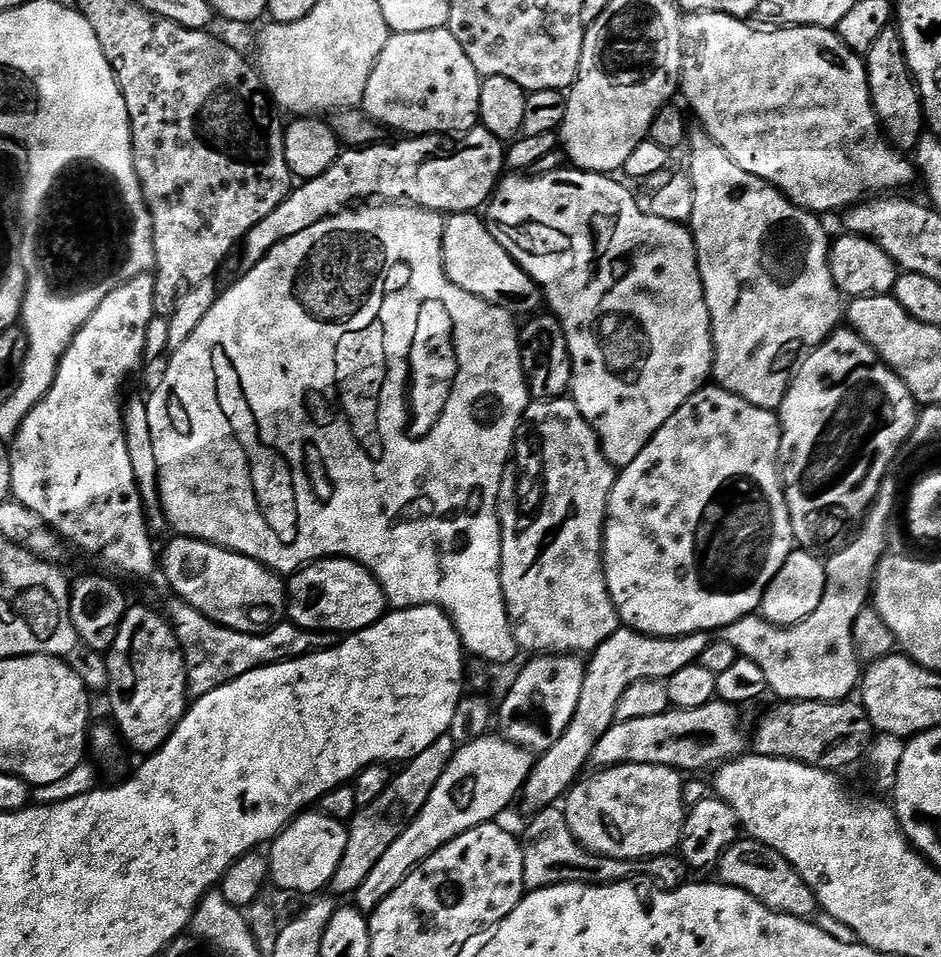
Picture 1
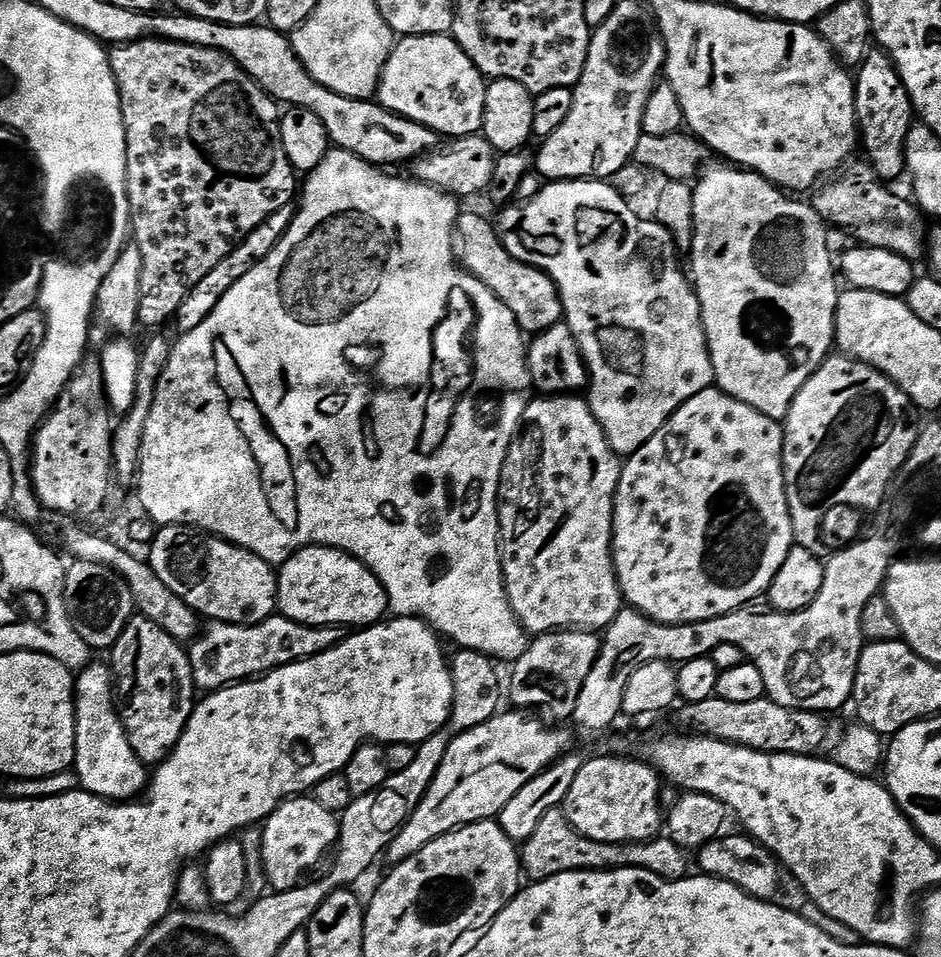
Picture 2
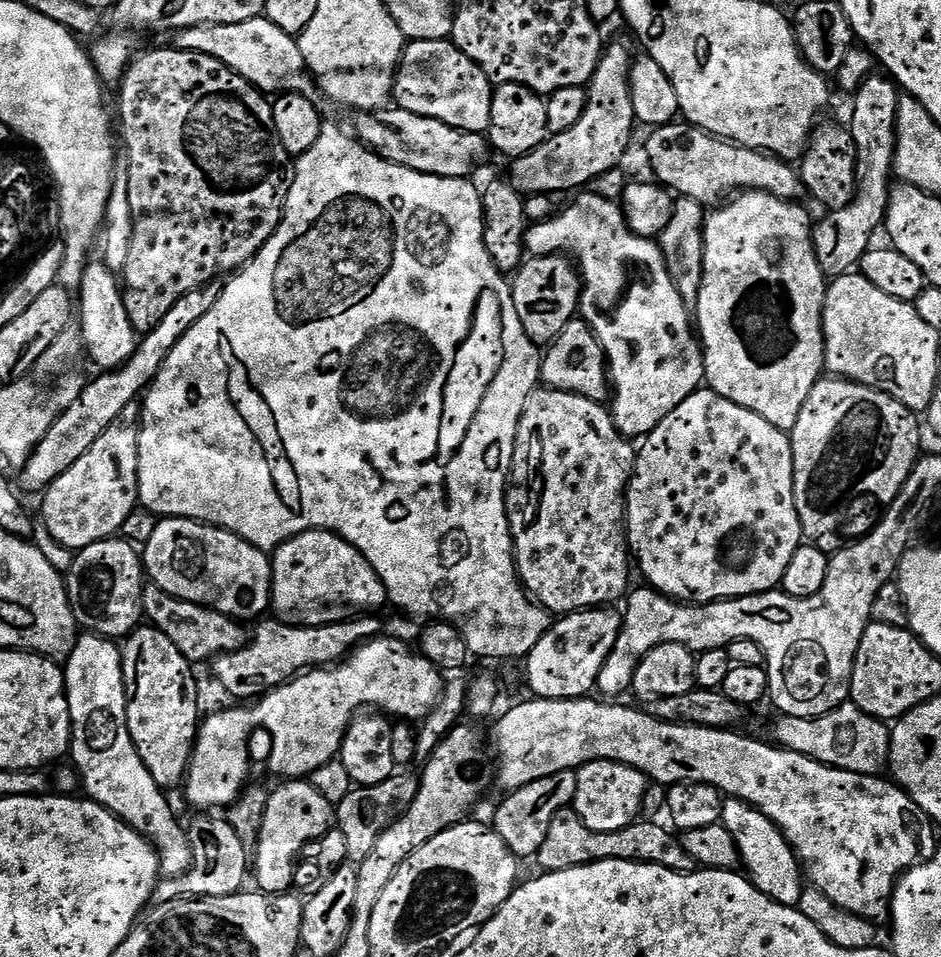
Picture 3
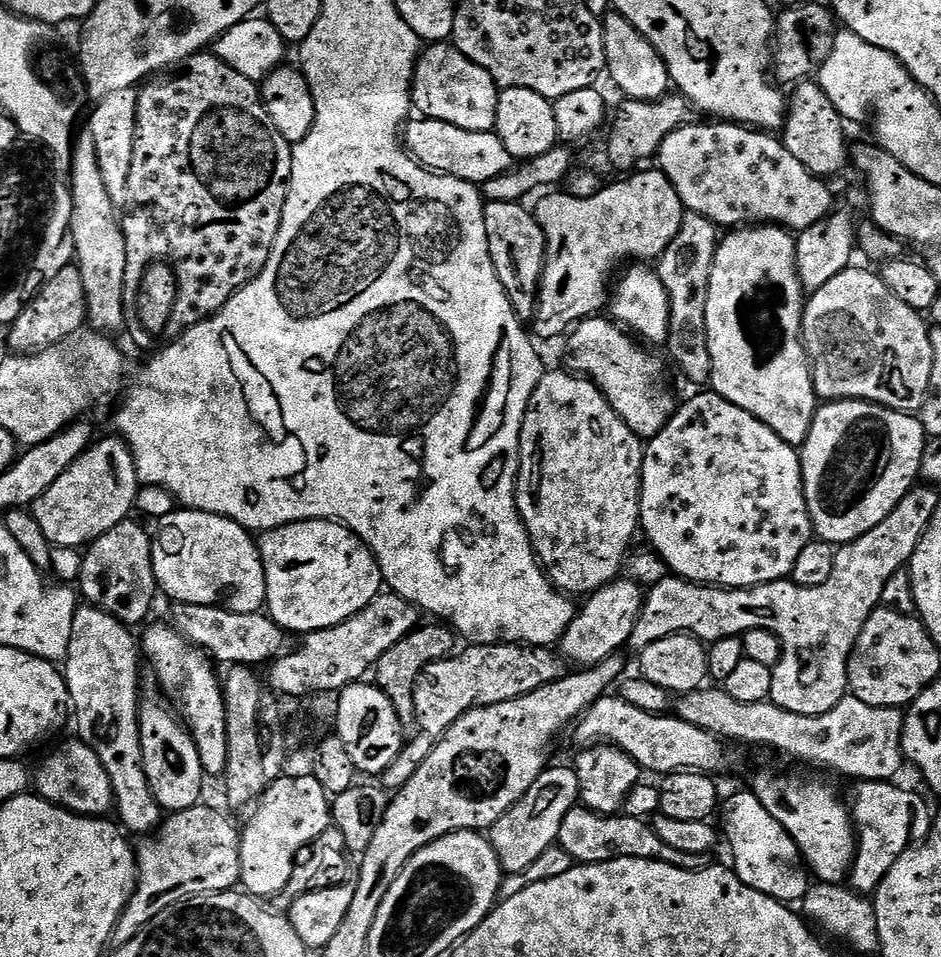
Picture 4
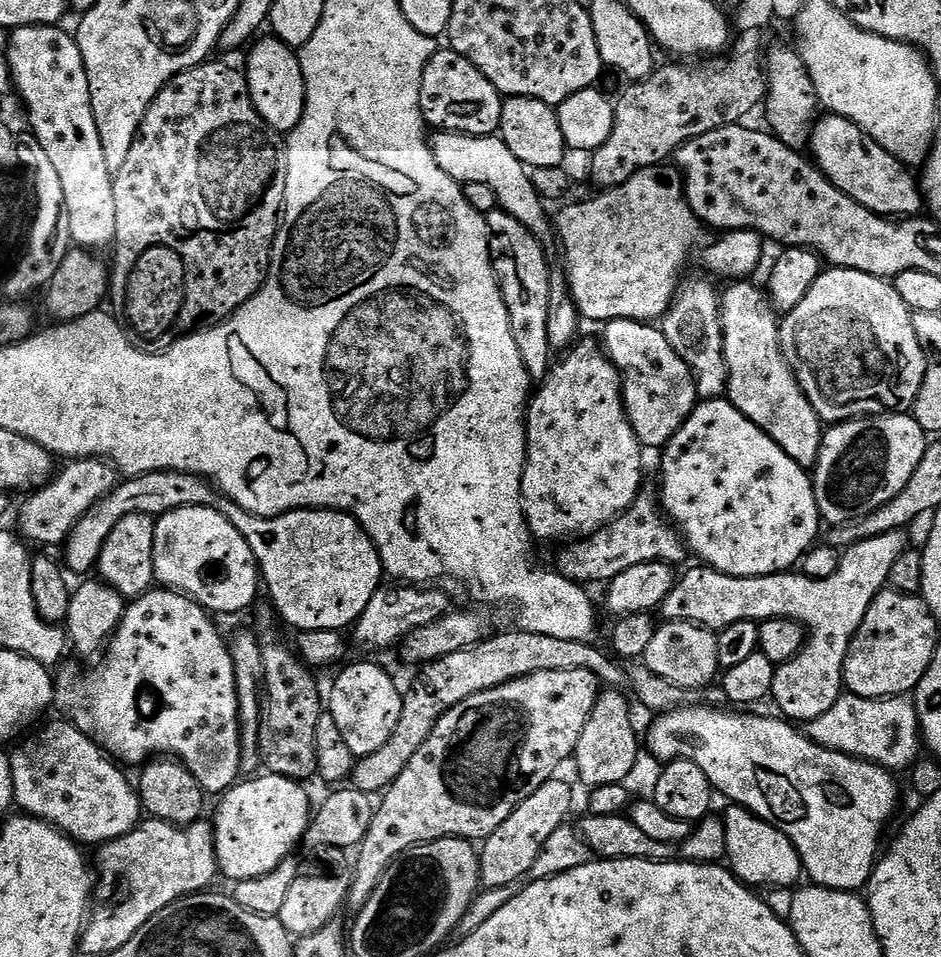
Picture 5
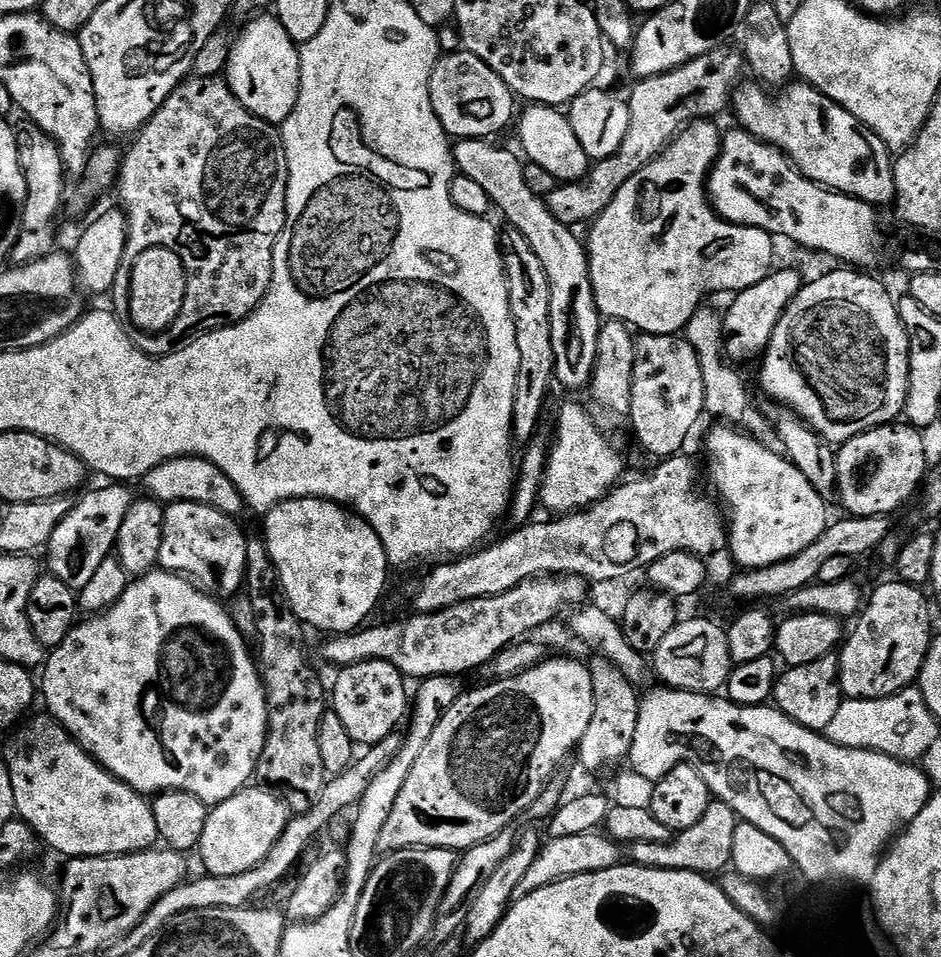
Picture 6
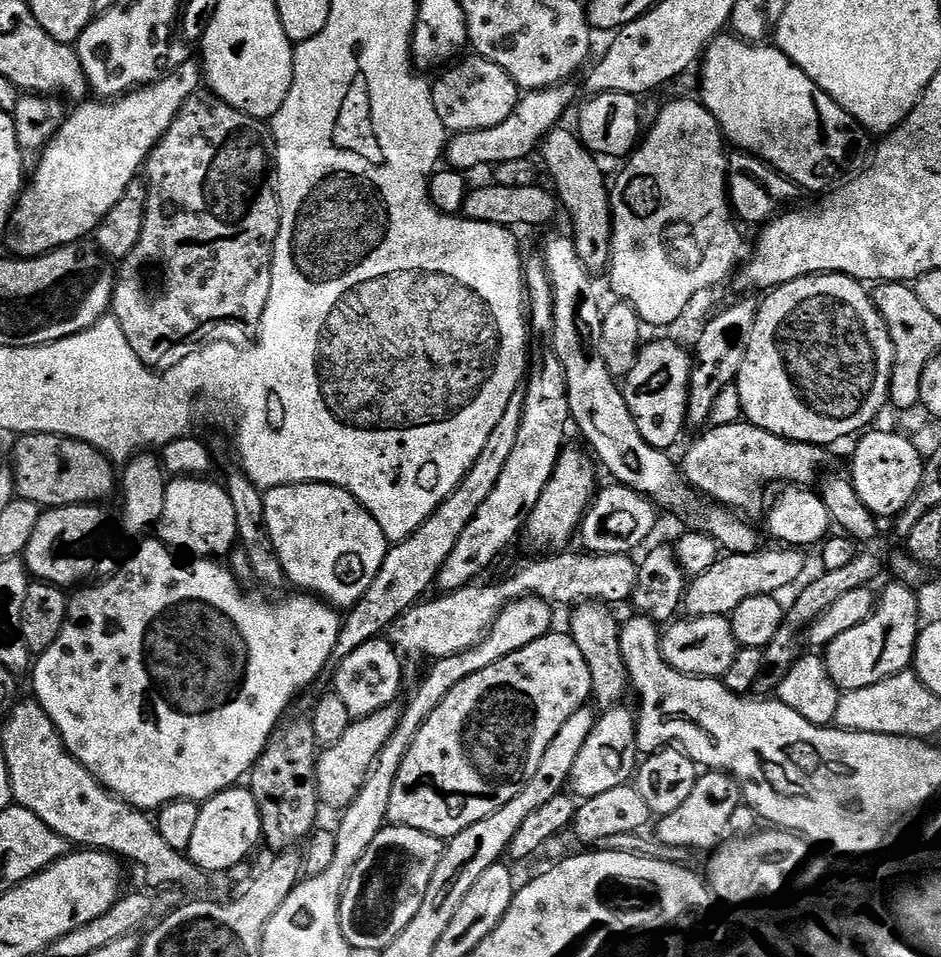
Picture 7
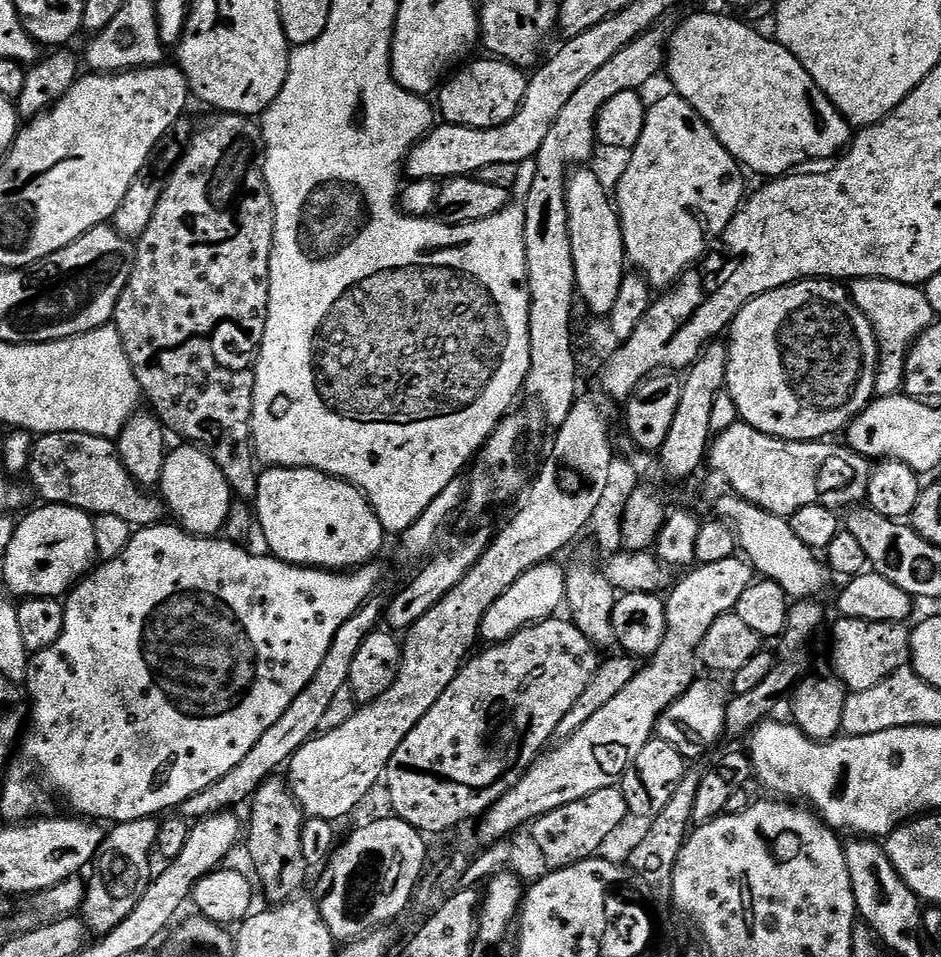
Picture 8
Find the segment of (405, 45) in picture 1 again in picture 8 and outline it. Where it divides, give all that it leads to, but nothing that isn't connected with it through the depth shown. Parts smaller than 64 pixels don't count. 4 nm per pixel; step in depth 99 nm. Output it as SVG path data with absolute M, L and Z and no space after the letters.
M483 59L474 61L469 68L461 67L460 73L457 71L449 75L441 83L438 97L440 96L440 112L444 115L443 123L467 128L493 128L514 118L514 114L522 106L529 77L517 65L509 64L507 60Z

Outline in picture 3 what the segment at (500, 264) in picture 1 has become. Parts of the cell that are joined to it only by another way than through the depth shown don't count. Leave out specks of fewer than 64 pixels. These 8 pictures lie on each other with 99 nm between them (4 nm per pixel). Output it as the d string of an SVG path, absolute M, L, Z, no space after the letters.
M563 254L532 256L516 269L510 280L514 310L522 318L522 326L532 343L547 346L562 334L562 330L577 315L582 281L577 265Z

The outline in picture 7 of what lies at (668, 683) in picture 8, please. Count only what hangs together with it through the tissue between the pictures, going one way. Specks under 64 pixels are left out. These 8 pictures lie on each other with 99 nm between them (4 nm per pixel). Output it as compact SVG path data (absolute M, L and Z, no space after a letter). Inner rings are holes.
M780 546L777 552L757 550L750 554L721 555L706 574L695 577L687 585L683 607L689 617L728 616L746 598L755 596L776 596L783 588L788 588L804 572L804 556L799 547ZM614 706L597 719L586 746L578 753L574 761L574 770L570 779L570 792L573 797L589 800L606 790L629 783L638 767L638 749L636 746L636 716L625 706Z

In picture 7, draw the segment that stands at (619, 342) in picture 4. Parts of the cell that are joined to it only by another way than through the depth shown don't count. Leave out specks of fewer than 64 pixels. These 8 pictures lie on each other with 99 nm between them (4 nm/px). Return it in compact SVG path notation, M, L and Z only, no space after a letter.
M656 340L653 344L645 343L640 349L640 357L634 362L634 370L623 381L622 391L626 398L626 406L630 406L630 414L634 414L634 422L638 426L638 434L650 446L672 450L684 432L684 424L688 419L688 392L690 391L690 378L692 377L693 357L680 344L672 340Z

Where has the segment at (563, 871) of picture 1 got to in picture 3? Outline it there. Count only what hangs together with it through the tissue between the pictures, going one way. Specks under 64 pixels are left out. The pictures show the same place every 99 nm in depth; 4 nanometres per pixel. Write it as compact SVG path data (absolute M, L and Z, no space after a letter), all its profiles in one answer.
M569 806L554 814L550 822L550 830L546 830L546 842L542 842L534 860L535 863L541 864L544 872L561 872L603 860L629 860L635 864L657 864L666 870L685 874L697 871L698 865L694 862L694 858L690 858L690 854L686 854L680 836L675 831L665 828L660 825L660 822L641 818L622 830L609 832L590 830L590 826L582 822L575 807Z

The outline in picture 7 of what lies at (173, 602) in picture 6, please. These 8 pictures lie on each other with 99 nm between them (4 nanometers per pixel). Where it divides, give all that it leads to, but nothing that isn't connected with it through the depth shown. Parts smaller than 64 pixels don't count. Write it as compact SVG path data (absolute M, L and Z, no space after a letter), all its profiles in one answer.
M144 538L137 544L140 545L137 546L136 553L134 553L132 557L128 556L116 573L110 577L101 579L98 582L101 584L89 583L87 586L84 586L89 586L89 588L81 587L79 589L81 592L78 593L77 596L73 595L71 599L69 599L68 617L62 626L62 634L58 634L58 642L54 642L54 646L50 646L50 650L41 652L35 657L34 667L31 669L30 677L32 676L32 688L36 691L36 693L34 693L35 699L44 707L44 711L47 712L48 717L58 722L60 737L64 739L64 745L67 746L68 753L80 762L86 770L90 770L92 777L97 780L107 792L111 792L113 796L117 796L118 799L123 800L125 804L130 804L132 807L141 810L149 810L148 808L159 810L172 800L194 800L197 802L208 800L211 796L216 796L219 792L227 790L227 788L239 785L241 781L243 781L240 779L242 779L243 776L245 779L245 777L251 773L252 768L258 762L258 758L264 752L264 748L268 745L268 741L272 739L272 733L280 727L282 721L285 719L284 711L291 706L292 699L294 699L303 688L310 687L311 684L323 674L324 667L328 664L328 659L330 661L333 659L336 643L338 642L338 634L340 633L342 616L331 604L325 604L323 600L312 594L292 594L296 596L290 597L289 600L280 600L276 605L267 604L267 602L263 600L263 598L265 599L263 595L260 595L261 597L244 597L244 592L240 589L243 587L238 583L236 577L228 571L223 563L217 562L215 559L181 558L159 538Z

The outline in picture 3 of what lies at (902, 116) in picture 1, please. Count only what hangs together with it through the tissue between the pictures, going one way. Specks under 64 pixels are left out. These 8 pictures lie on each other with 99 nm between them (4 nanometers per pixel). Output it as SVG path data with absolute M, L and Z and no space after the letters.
M870 74L855 89L852 100L852 124L850 131L854 138L856 151L856 197L844 208L827 213L824 221L817 223L812 230L812 241L818 262L822 266L825 277L835 278L847 276L859 265L860 259L873 247L876 231L881 231L888 214L888 198L894 187L894 165L896 163L896 123L898 122L898 106L900 105L901 89L895 80L887 75Z

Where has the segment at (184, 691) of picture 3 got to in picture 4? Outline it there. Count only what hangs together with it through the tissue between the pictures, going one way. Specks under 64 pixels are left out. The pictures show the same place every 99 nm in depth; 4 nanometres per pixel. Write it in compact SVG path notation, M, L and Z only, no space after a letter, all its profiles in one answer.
M145 695L139 701L141 750L153 798L165 813L171 814L190 810L201 803L206 773L191 732L182 723L173 705L163 695L160 696Z

